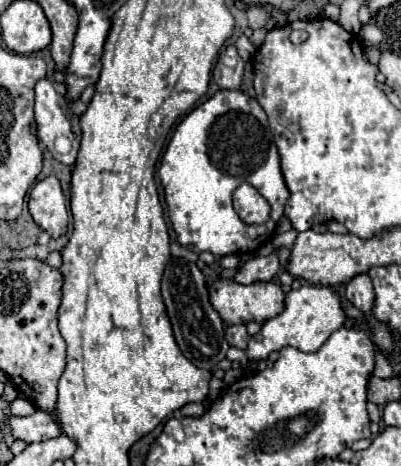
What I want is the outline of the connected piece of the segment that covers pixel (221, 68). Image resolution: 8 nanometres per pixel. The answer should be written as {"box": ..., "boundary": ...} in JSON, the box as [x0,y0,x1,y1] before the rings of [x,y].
{"box":[212,45,244,90],"boundary":[[[230,45],[220,53],[212,70],[212,78],[220,88],[238,90],[242,83],[242,72],[244,72],[244,62],[235,45]]]}

